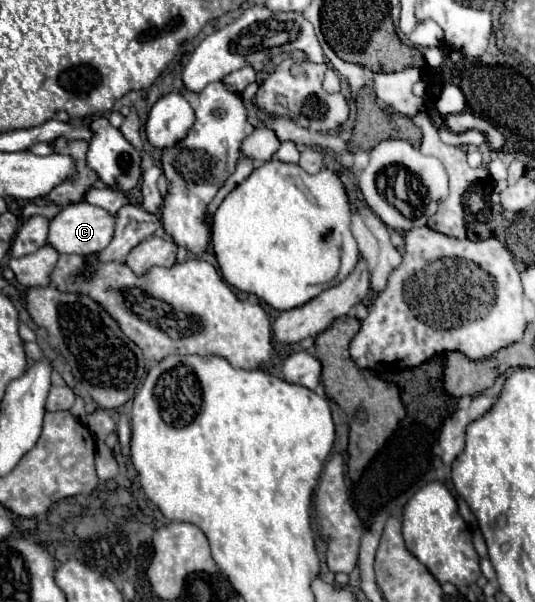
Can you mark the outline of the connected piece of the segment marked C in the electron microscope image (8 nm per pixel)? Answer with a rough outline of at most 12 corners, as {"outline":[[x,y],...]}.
{"outline":[[96,205],[64,207],[46,243],[58,253],[96,253],[114,217]]}

